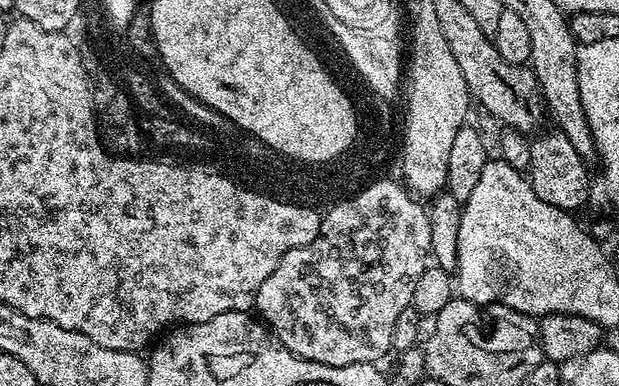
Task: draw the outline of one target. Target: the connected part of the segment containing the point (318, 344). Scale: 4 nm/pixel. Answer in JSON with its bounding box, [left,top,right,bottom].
[254,177,430,367]

